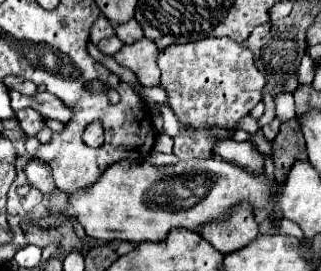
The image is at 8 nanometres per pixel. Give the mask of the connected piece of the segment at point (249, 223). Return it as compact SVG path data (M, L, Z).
M239 203L231 209L227 219L209 221L197 227L197 233L225 255L251 243L259 235L259 225L253 217L253 211L249 211L245 203Z

